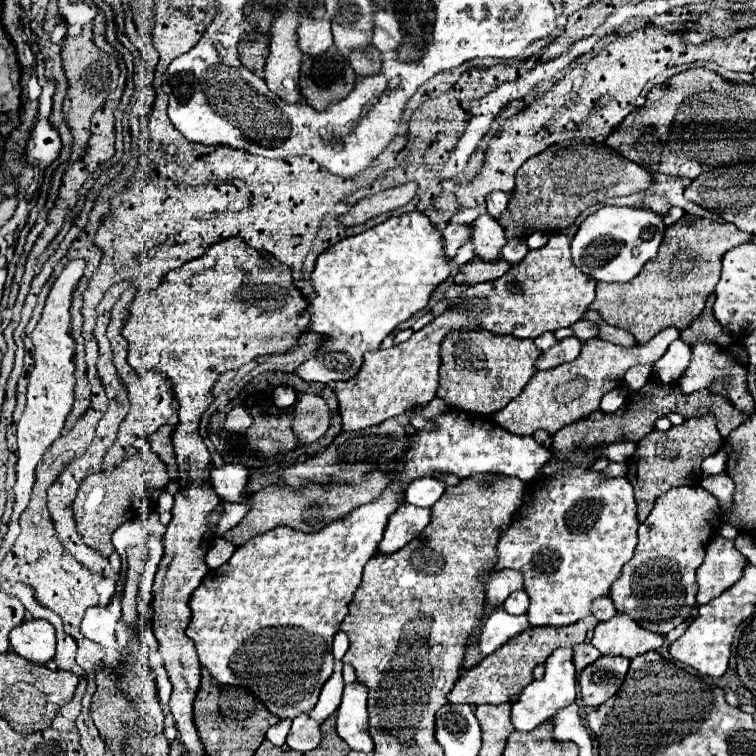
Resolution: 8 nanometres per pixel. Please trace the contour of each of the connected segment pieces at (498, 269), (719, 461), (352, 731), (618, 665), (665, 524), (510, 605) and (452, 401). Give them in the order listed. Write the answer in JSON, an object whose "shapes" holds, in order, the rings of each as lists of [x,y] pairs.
{"shapes":[[[[478,256],[472,258],[468,264],[464,264],[458,274],[456,274],[456,284],[466,284],[466,286],[474,286],[480,282],[488,282],[488,280],[496,280],[500,278],[504,272],[508,272],[512,268],[510,262],[506,262],[504,258],[492,262],[484,262]]],[[[718,450],[714,456],[708,456],[702,462],[702,476],[720,474],[720,472],[724,472],[724,466],[726,466],[726,454],[724,454],[724,450]]],[[[360,682],[348,684],[344,688],[342,704],[336,718],[338,736],[352,748],[360,752],[372,752],[374,742],[368,734],[368,710],[366,710],[366,690]]],[[[598,658],[592,666],[584,668],[578,676],[584,706],[600,706],[612,698],[622,686],[630,660],[628,658]]],[[[702,486],[672,488],[668,494],[662,494],[638,528],[634,556],[624,564],[610,588],[608,596],[616,612],[628,614],[642,628],[662,636],[688,620],[698,592],[696,570],[704,562],[706,544],[718,534],[720,524],[718,502]]],[[[516,590],[506,598],[506,602],[502,606],[510,614],[526,614],[526,610],[528,610],[528,594],[524,590]]],[[[456,330],[442,342],[442,366],[438,398],[448,406],[474,414],[492,414],[502,410],[512,398],[516,398],[526,382],[536,374],[534,362],[540,352],[534,340],[518,340],[512,336],[494,336],[486,330]]]]}

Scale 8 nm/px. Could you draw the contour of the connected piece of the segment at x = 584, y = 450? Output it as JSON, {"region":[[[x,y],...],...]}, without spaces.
{"region":[[[650,376],[648,384],[644,388],[640,388],[638,392],[630,392],[626,402],[622,404],[622,408],[618,408],[612,414],[606,414],[602,410],[592,412],[588,418],[582,418],[580,422],[574,422],[570,426],[560,428],[554,436],[552,436],[552,452],[554,458],[550,466],[544,466],[544,470],[538,472],[536,478],[544,478],[550,476],[554,472],[560,472],[564,468],[570,466],[580,466],[580,468],[590,468],[592,462],[586,458],[586,454],[594,448],[594,444],[608,444],[608,442],[640,442],[646,434],[650,434],[654,430],[654,424],[658,418],[668,416],[670,412],[678,412],[684,418],[698,418],[698,416],[706,416],[712,414],[716,418],[718,424],[718,432],[722,434],[722,438],[728,438],[728,434],[738,428],[748,416],[740,414],[738,410],[734,410],[732,402],[728,402],[728,398],[712,394],[708,390],[700,390],[700,392],[692,392],[692,394],[684,394],[680,390],[680,386],[676,382],[672,384],[662,384],[656,376]]]}

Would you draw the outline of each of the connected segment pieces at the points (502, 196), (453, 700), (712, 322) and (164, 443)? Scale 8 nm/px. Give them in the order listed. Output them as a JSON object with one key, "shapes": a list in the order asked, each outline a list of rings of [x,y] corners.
{"shapes":[[[[500,190],[490,192],[490,194],[488,194],[488,198],[486,198],[488,214],[490,214],[492,218],[498,218],[498,216],[500,216],[500,214],[506,210],[508,200],[510,200],[510,196],[508,196],[506,192],[500,192]]],[[[588,616],[584,620],[578,620],[568,626],[530,626],[518,636],[510,638],[504,646],[500,646],[496,652],[488,654],[484,660],[478,662],[472,670],[464,670],[458,682],[454,684],[452,692],[448,694],[450,704],[470,704],[470,706],[480,706],[480,704],[502,704],[508,702],[512,696],[520,694],[534,678],[532,670],[540,664],[546,662],[546,658],[560,647],[573,648],[576,644],[586,640],[586,634],[594,630],[598,620],[594,616]]],[[[710,296],[710,302],[706,304],[700,318],[696,318],[696,322],[692,322],[684,332],[680,332],[680,338],[686,344],[690,346],[694,346],[696,342],[716,342],[720,346],[734,344],[734,338],[730,338],[732,334],[724,330],[724,326],[720,326],[720,322],[714,318],[712,306],[714,306],[714,296]]],[[[164,424],[160,426],[152,436],[150,436],[150,444],[152,450],[156,454],[160,454],[162,462],[168,466],[168,474],[172,480],[178,480],[178,468],[176,468],[176,454],[174,454],[174,446],[172,446],[172,426]]]]}

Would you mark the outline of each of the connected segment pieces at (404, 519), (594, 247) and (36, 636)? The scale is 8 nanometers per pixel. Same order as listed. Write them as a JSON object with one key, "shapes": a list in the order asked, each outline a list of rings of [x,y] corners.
{"shapes":[[[[402,504],[396,514],[388,518],[388,526],[384,530],[384,538],[378,544],[378,552],[392,554],[414,540],[432,518],[432,508],[420,508],[414,504]]],[[[604,206],[598,212],[590,214],[574,234],[570,244],[572,262],[594,280],[628,282],[650,258],[656,256],[664,230],[666,226],[662,218],[656,218],[656,214],[644,208]]],[[[28,620],[20,626],[12,628],[10,632],[10,644],[16,654],[22,658],[46,664],[54,658],[56,652],[56,636],[54,626],[48,620]]]]}

